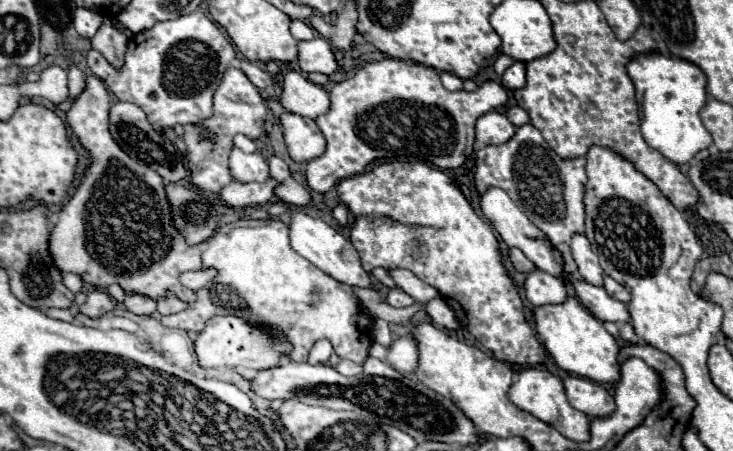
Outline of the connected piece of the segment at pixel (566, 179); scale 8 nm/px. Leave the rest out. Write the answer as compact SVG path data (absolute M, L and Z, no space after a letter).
M524 124L508 142L500 146L486 146L476 152L474 184L480 196L492 186L502 188L530 218L530 222L546 234L548 242L562 254L564 274L572 276L576 272L576 264L570 254L570 238L574 234L584 234L584 166L584 156L574 160L560 158L542 138L538 128Z

